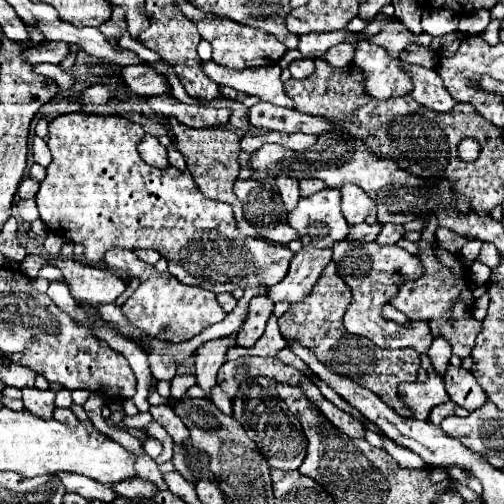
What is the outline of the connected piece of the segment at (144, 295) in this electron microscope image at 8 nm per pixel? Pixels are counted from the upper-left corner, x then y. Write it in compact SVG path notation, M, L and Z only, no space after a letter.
M114 248L106 254L104 262L116 270L118 274L126 274L132 278L140 280L140 286L136 292L122 304L124 316L142 332L156 336L156 338L166 338L168 342L184 342L196 334L200 334L204 328L222 322L226 318L226 312L216 300L216 294L196 288L190 284L182 284L170 274L160 274L152 264L140 262L132 250L120 250Z

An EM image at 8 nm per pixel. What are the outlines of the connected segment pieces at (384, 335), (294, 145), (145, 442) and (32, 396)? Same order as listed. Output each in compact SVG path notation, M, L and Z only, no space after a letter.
M336 242L332 248L340 278L350 286L352 290L352 304L348 306L344 314L344 326L350 334L364 336L372 340L378 348L406 348L412 346L420 354L428 354L428 348L432 344L432 334L428 330L426 322L412 322L410 326L400 326L394 320L382 318L380 308L390 302L390 298L396 294L396 288L400 280L404 278L418 278L424 268L418 260L418 256L408 254L406 250L398 246L380 246L376 242L372 244L354 244L354 242Z
M268 132L268 134L262 134L258 138L258 144L262 142L276 142L284 148L290 148L290 150L306 150L308 146L312 146L314 142L318 140L316 134L302 134L302 132L296 132L296 134L284 134L284 132Z
M128 430L128 434L132 434L132 436L136 436L140 442L142 442L142 448L144 448L144 452L150 456L150 458L158 458L158 454L162 452L162 442L160 440L156 440L156 438L152 438L152 436L146 436L142 430Z
M24 388L22 390L22 402L28 412L40 416L40 418L52 418L54 414L54 390L38 390L38 388Z

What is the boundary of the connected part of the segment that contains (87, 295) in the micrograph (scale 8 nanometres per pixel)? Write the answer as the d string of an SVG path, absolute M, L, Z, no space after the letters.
M52 260L64 274L70 294L78 302L88 302L92 306L114 302L126 288L124 280L106 270L98 270L74 260Z

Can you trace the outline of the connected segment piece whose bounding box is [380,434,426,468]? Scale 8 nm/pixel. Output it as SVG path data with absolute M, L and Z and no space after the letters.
M380 434L380 438L382 438L382 442L384 442L384 450L386 450L402 468L424 468L424 466L426 466L420 456L412 454L412 450L404 450L404 446L398 446L396 442L392 442L390 438L386 438L386 436L382 436L382 434Z

